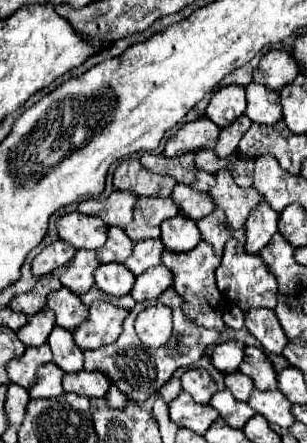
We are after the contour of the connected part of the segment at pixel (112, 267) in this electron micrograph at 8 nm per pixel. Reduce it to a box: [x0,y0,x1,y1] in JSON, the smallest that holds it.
[95,264,135,296]

